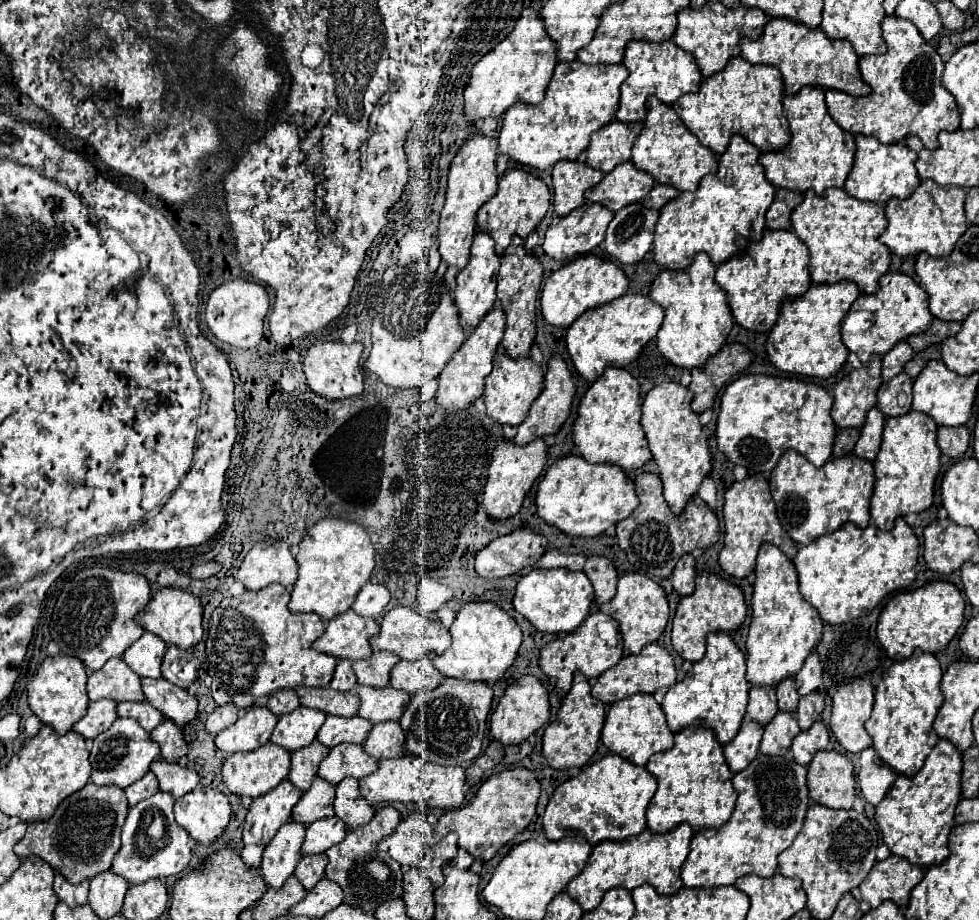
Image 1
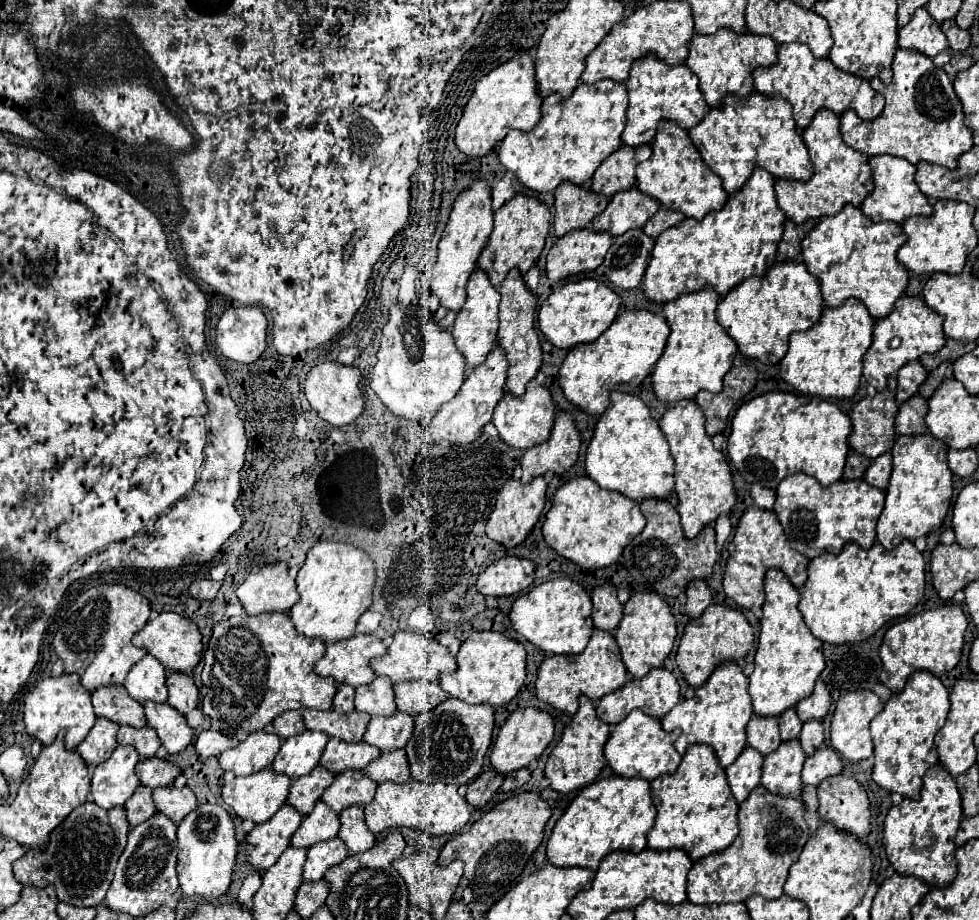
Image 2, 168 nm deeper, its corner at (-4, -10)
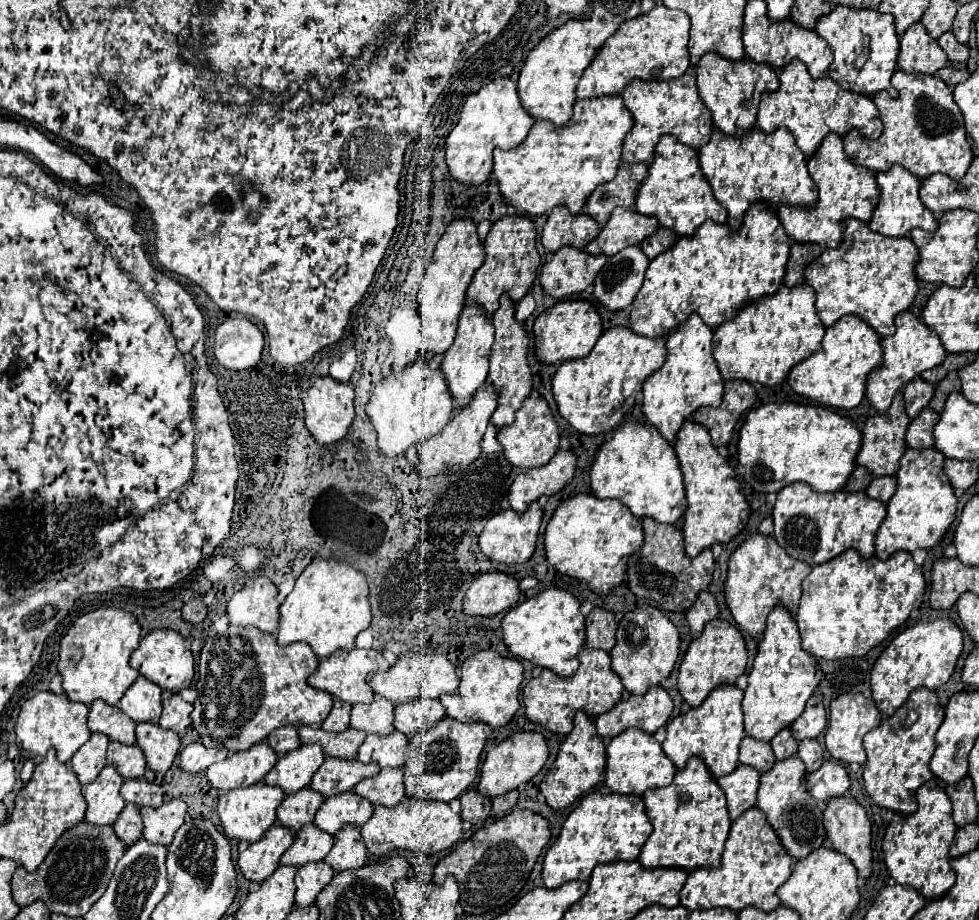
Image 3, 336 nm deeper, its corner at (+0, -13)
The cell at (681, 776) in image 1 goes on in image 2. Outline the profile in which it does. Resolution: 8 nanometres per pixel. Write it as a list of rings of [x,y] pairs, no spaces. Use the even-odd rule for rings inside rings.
[[[690,745],[678,769],[656,777],[650,785],[658,809],[656,823],[648,833],[650,849],[684,849],[696,861],[704,855],[722,851],[738,835],[738,807],[726,783],[724,769],[710,745]]]

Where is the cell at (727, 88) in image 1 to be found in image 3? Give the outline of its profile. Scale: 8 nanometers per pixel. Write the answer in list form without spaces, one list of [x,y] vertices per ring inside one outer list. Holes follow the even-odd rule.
[[[754,128],[744,138],[728,138],[720,134],[720,130],[714,130],[710,142],[698,150],[698,156],[700,168],[714,190],[714,198],[728,210],[726,224],[730,230],[740,230],[746,210],[758,202],[768,204],[770,210],[778,210],[782,204],[802,208],[816,206],[818,186],[808,174],[802,150],[784,128],[772,134]]]

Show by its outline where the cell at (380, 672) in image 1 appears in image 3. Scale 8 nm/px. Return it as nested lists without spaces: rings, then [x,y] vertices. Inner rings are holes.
[[[374,698],[368,706],[354,706],[350,712],[350,726],[366,734],[388,736],[394,732],[394,706],[386,698]]]

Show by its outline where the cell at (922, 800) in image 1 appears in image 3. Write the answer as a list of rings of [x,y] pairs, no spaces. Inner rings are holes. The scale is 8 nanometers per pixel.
[[[930,780],[920,786],[916,792],[918,812],[912,816],[894,816],[890,826],[886,828],[886,836],[882,840],[884,862],[888,866],[890,876],[898,884],[908,884],[916,888],[926,900],[942,898],[954,886],[954,870],[950,868],[950,844],[956,832],[956,824],[952,822],[952,802],[944,794],[944,786],[938,780]]]

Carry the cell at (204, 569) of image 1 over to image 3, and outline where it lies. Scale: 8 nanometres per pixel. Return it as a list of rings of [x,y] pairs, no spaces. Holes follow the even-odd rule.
[[[198,596],[194,602],[186,602],[182,606],[182,620],[190,624],[200,624],[206,618],[206,606],[202,602],[202,596]]]

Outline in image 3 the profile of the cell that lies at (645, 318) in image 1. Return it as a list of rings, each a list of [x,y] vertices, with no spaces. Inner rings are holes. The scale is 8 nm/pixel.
[[[610,328],[606,332],[602,332],[602,336],[598,338],[596,346],[592,348],[592,352],[586,358],[580,360],[568,360],[562,362],[552,378],[552,392],[554,392],[554,400],[558,404],[558,412],[564,420],[568,420],[568,424],[578,430],[580,434],[606,434],[610,430],[614,430],[624,416],[630,414],[630,408],[636,404],[636,396],[642,390],[644,380],[654,374],[656,370],[662,368],[666,360],[666,346],[662,338],[644,338],[640,334],[632,334],[628,328]]]

